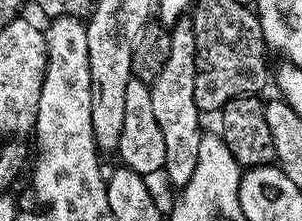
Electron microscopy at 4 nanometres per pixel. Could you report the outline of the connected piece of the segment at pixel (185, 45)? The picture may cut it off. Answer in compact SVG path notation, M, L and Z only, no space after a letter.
M184 17L176 21L170 28L169 61L165 61L165 69L149 86L153 97L153 114L157 117L157 125L161 125L161 137L165 140L165 165L162 174L167 175L175 189L181 189L193 177L193 169L197 169L197 153L201 149L201 141L205 128L199 124L201 112L193 97L195 84L195 24Z

